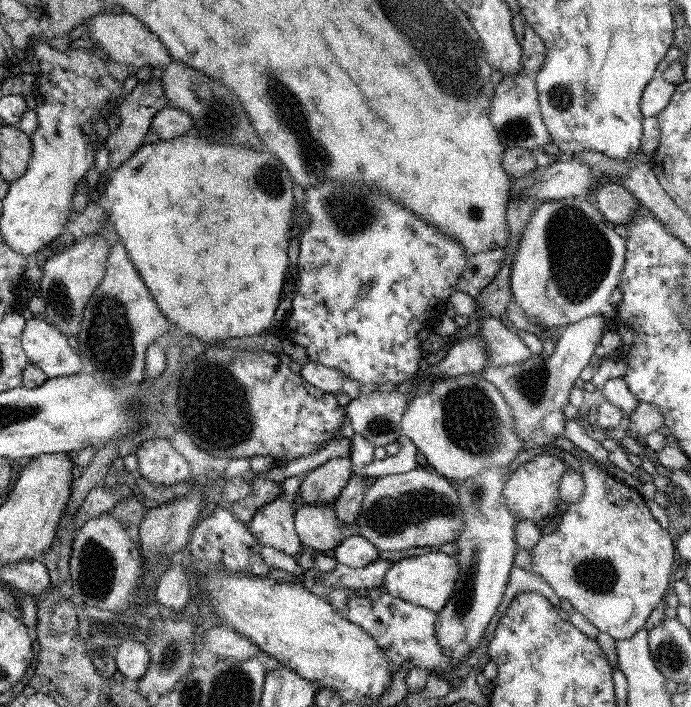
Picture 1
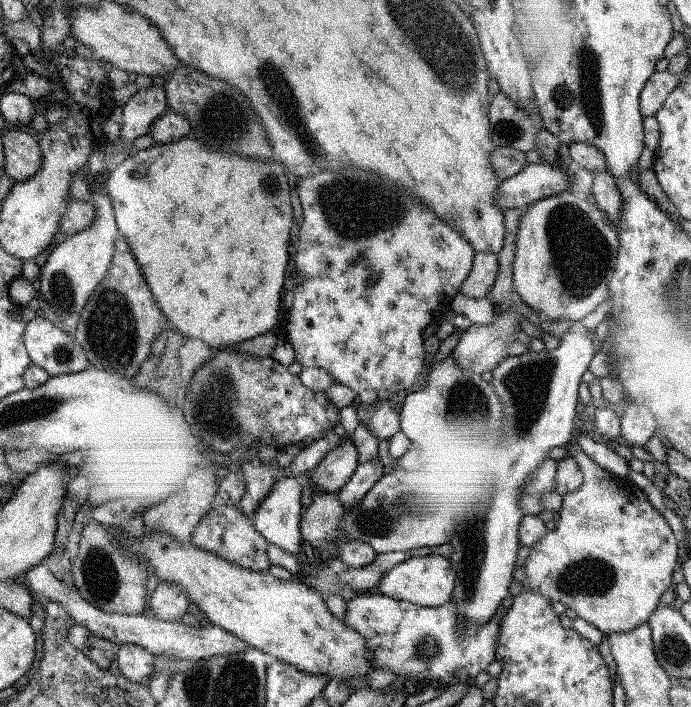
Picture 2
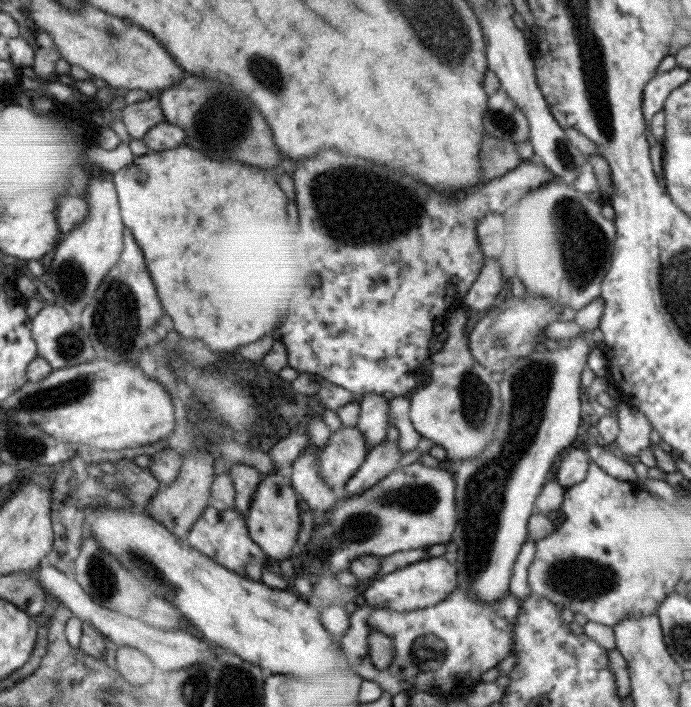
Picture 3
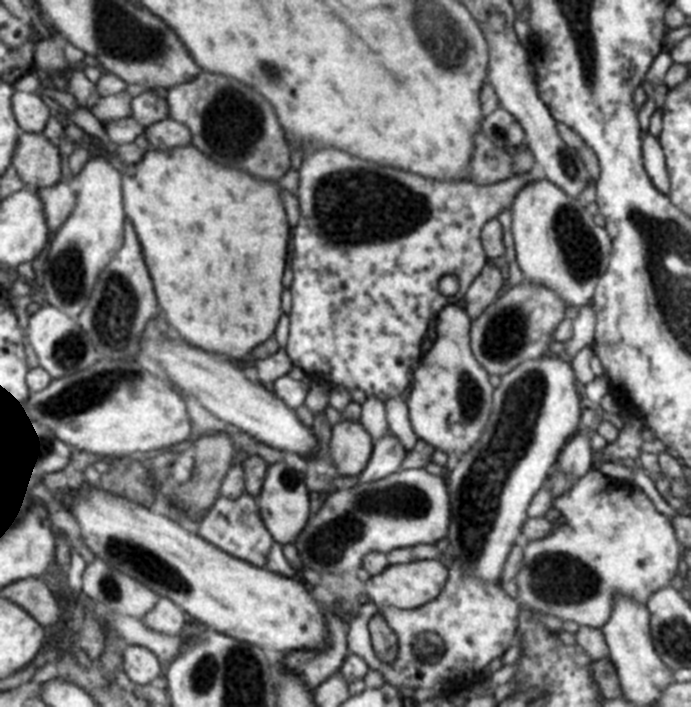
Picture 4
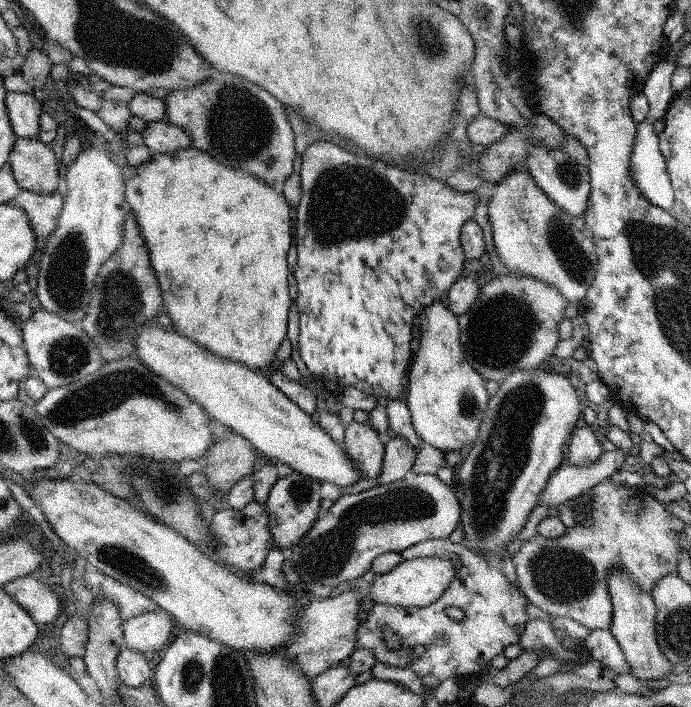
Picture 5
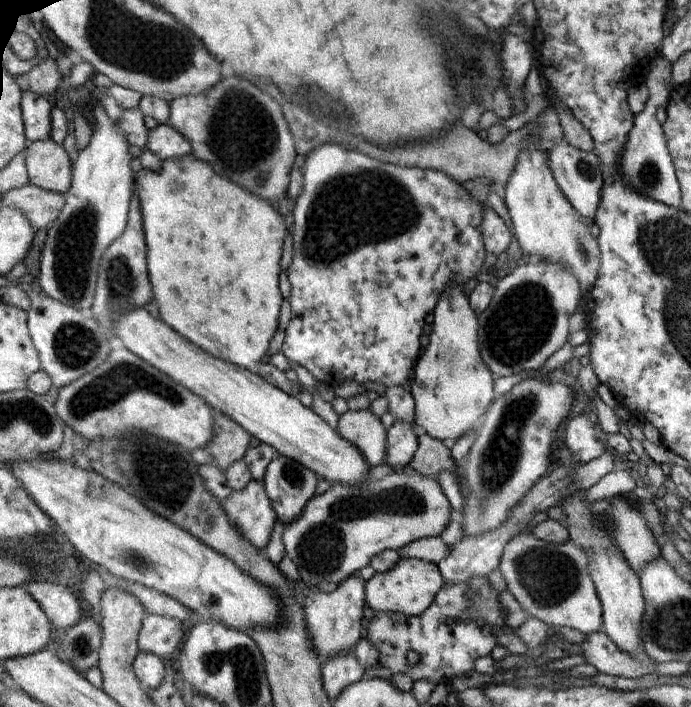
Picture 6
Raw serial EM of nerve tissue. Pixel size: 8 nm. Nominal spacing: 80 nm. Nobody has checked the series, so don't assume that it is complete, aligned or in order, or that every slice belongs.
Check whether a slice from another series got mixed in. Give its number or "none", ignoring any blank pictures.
none

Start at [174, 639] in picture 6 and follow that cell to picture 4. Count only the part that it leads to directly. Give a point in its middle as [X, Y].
[167, 618]

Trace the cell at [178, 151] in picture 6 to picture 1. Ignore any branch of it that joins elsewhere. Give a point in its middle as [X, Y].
[172, 123]

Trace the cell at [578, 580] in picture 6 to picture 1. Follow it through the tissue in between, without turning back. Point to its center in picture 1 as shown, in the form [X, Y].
[610, 558]

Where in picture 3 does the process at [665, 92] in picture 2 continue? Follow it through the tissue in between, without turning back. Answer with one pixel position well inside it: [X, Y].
[659, 89]

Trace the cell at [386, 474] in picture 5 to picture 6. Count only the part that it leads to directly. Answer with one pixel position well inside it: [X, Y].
[402, 444]

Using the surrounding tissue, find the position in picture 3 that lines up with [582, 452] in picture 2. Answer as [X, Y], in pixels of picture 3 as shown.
[585, 452]

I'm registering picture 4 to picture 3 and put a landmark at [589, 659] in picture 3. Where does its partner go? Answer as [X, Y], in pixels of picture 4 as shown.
[580, 661]

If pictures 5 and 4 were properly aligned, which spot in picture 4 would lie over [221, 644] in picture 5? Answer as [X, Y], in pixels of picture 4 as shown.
[237, 636]

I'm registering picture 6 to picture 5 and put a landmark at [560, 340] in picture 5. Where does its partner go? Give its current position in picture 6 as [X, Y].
[566, 336]

